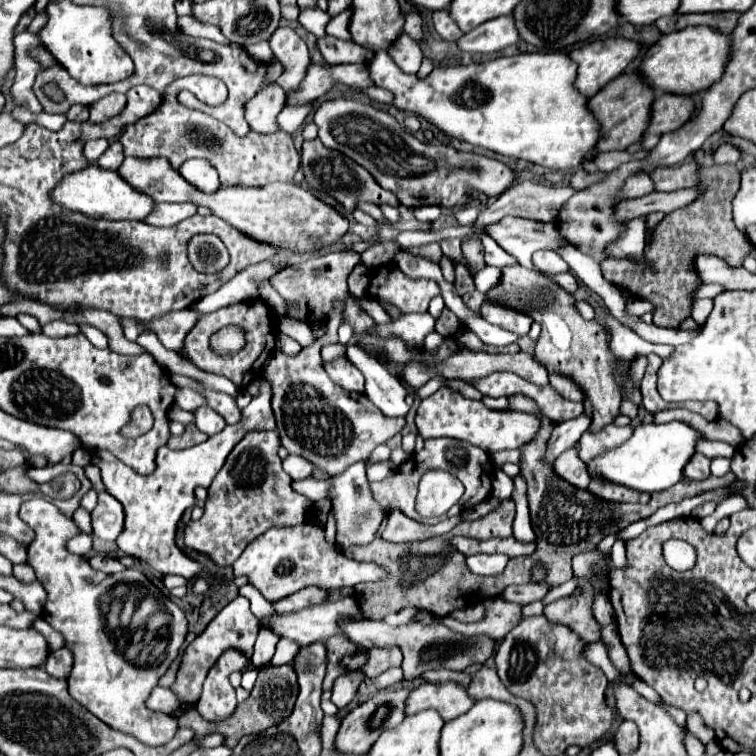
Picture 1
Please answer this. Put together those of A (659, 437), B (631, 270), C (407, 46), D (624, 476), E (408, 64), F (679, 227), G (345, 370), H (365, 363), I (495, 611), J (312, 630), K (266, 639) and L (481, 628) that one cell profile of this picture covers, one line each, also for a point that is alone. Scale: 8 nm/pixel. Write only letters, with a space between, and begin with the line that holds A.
A D
B F
C E
G
H
I L
J
K

